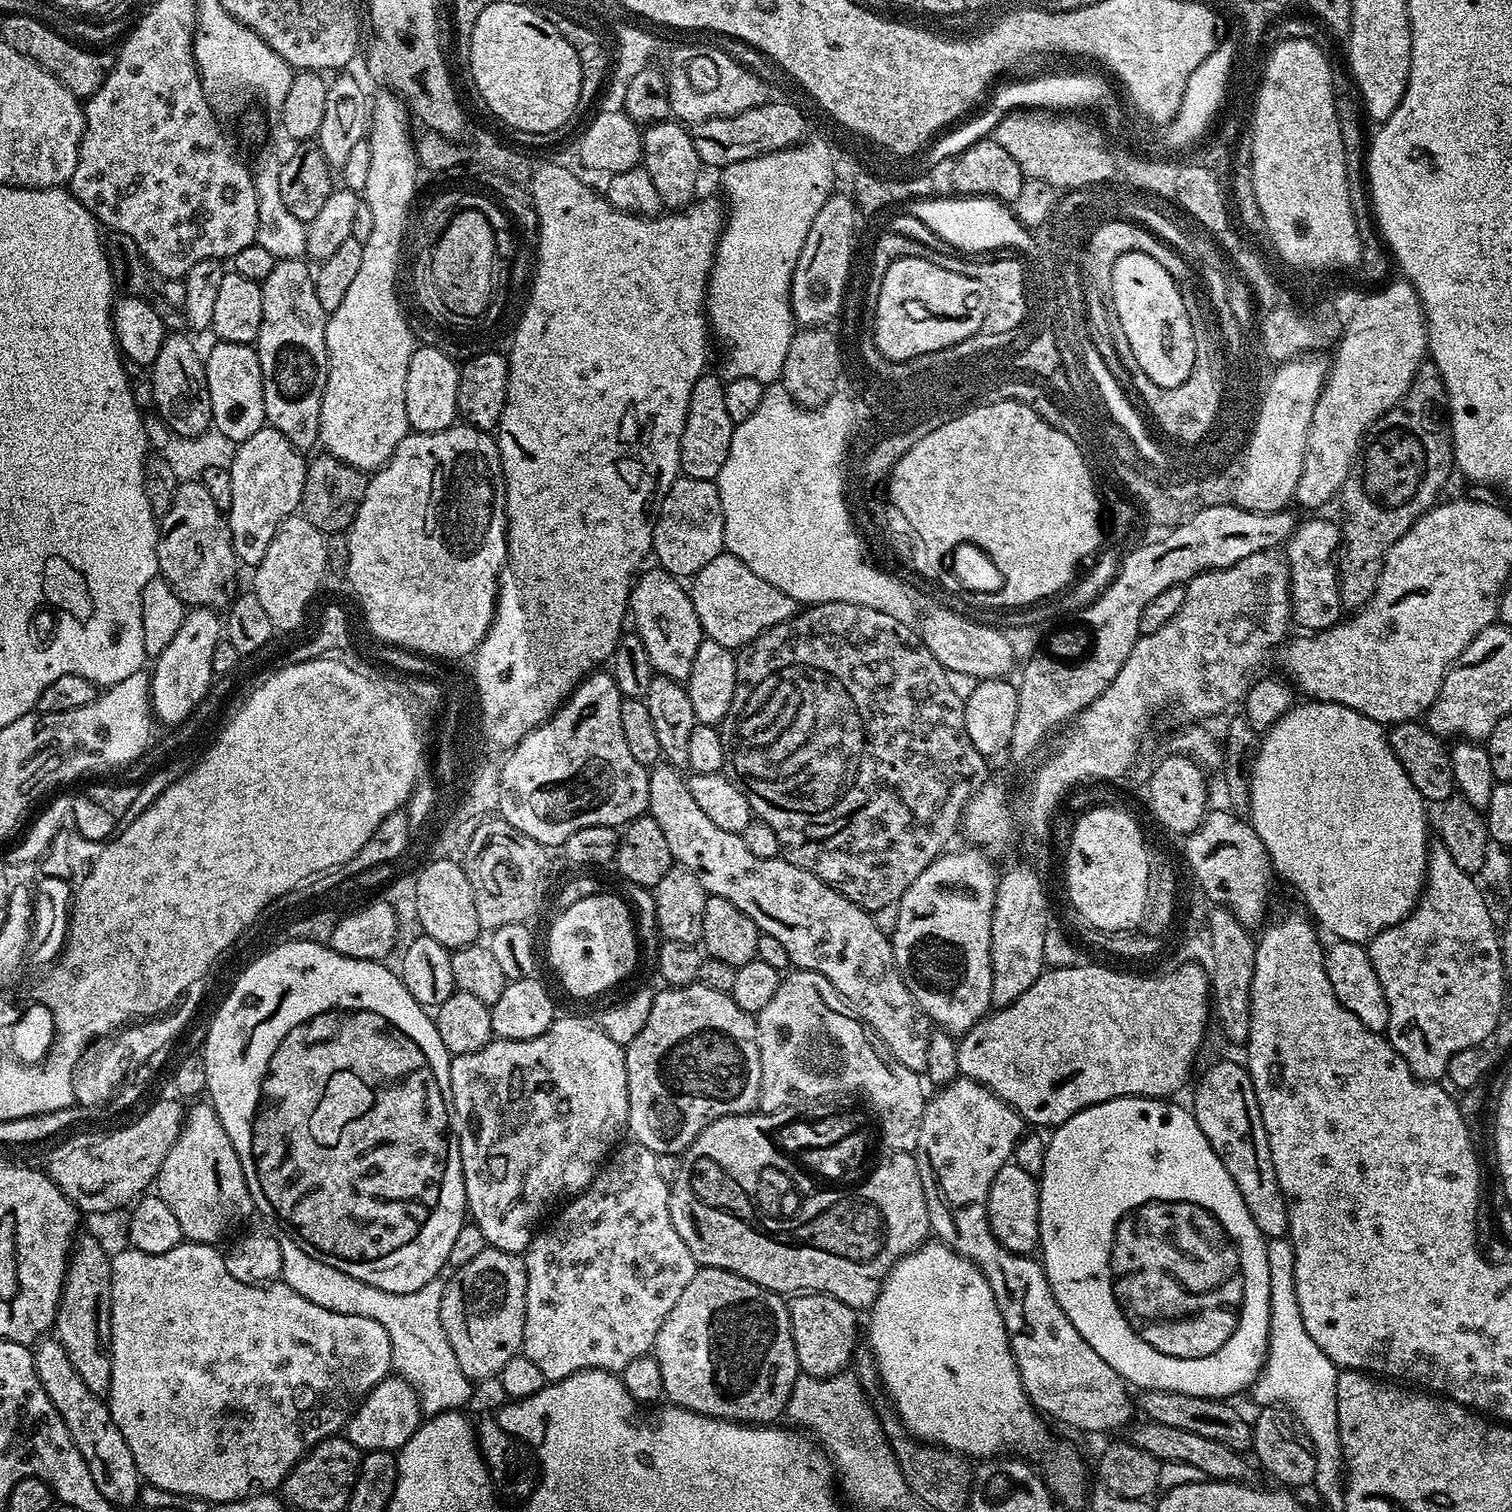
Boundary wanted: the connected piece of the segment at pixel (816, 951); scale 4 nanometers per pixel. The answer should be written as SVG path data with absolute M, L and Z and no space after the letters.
M661 762L648 773L650 798L648 812L662 826L662 834L666 834L666 846L670 846L673 861L679 867L688 868L702 882L709 896L726 898L726 902L734 902L742 914L746 914L760 929L763 935L778 938L782 946L786 946L786 954L790 954L790 965L793 969L822 974L844 996L845 1002L852 1007L857 1016L864 1020L882 1038L882 1042L890 1050L902 1066L917 1074L924 1072L926 1066L926 1048L930 1046L930 1034L934 1025L928 1015L918 1006L914 994L906 986L902 974L896 965L894 950L889 937L878 930L873 917L854 902L850 902L841 892L836 892L826 882L822 882L814 874L794 866L783 858L758 858L746 847L743 835L730 830L722 830L722 826L714 826L706 814L702 814L698 802L688 789L688 780L680 777L675 767Z

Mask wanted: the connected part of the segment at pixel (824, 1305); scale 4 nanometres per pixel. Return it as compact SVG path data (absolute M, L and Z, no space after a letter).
M801 1292L787 1301L790 1314L790 1326L794 1338L794 1350L798 1354L798 1362L803 1375L825 1380L831 1376L841 1375L844 1368L853 1363L858 1351L856 1345L857 1309L846 1306L825 1292Z

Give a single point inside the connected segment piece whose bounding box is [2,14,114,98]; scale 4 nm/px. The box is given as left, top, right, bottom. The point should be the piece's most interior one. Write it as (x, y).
(82, 70)

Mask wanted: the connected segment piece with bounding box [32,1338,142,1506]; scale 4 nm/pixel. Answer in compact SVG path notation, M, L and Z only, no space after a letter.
M44 1338L35 1345L32 1357L38 1378L42 1382L42 1390L54 1402L54 1410L66 1422L66 1430L70 1430L70 1438L78 1446L82 1458L86 1458L86 1466L90 1466L90 1478L94 1478L94 1486L102 1490L102 1498L111 1504L127 1506L136 1504L140 1498L142 1477L136 1469L134 1454L130 1454L130 1446L126 1446L126 1438L114 1426L114 1418L110 1414L107 1403L95 1396L86 1382L74 1370L74 1362L66 1354L59 1340Z

